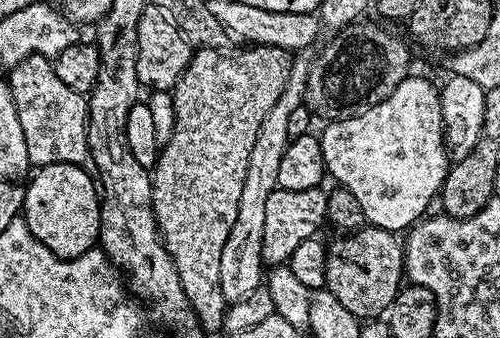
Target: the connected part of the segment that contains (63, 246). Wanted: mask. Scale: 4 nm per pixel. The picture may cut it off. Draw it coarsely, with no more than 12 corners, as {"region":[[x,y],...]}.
{"region":[[75,164],[25,185],[28,230],[62,260],[98,244],[100,192]]}

